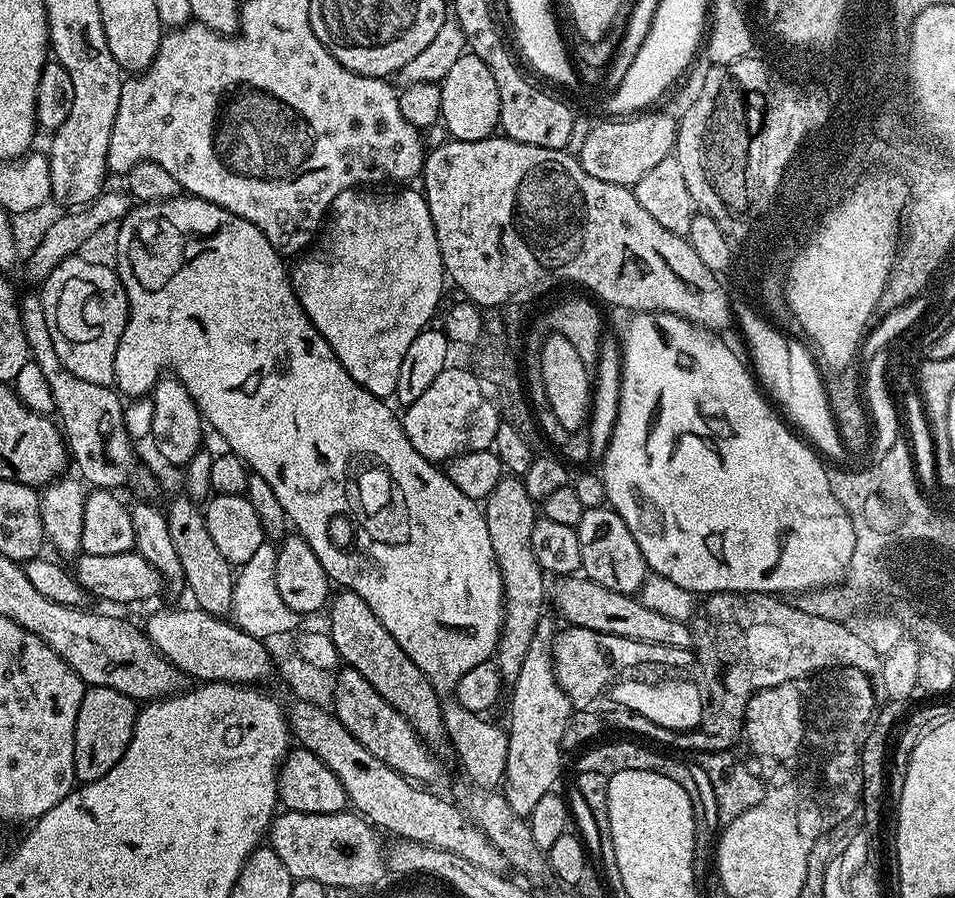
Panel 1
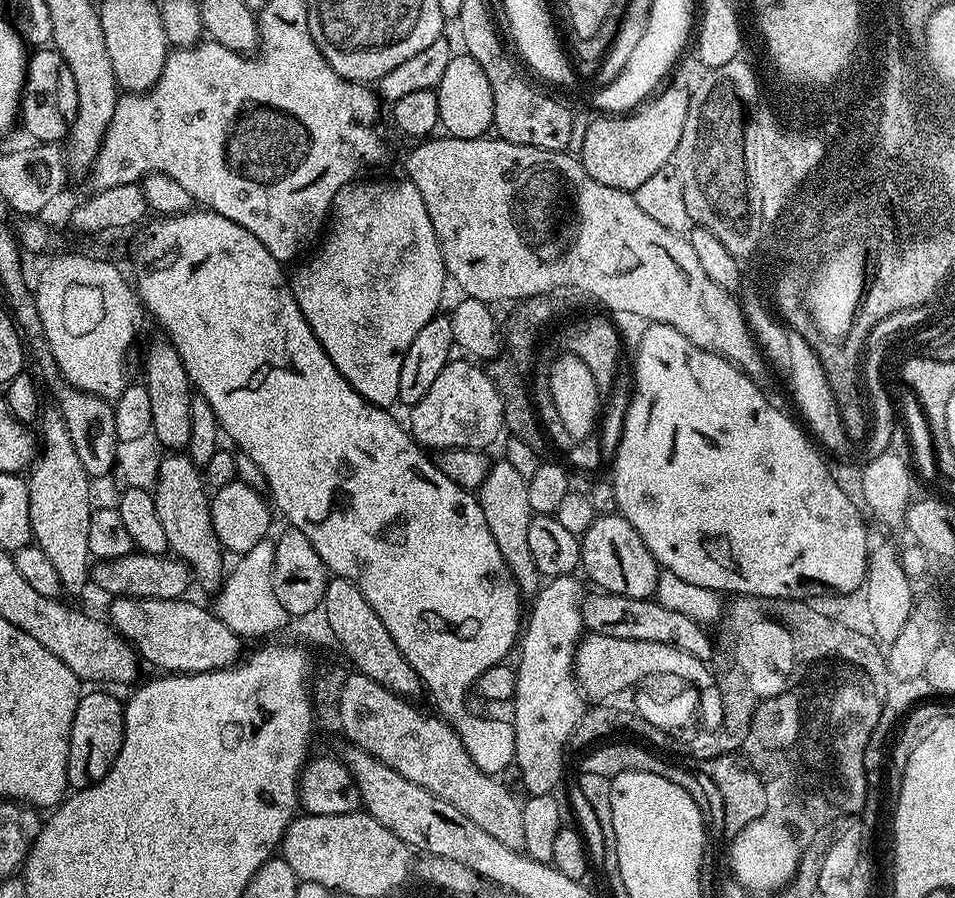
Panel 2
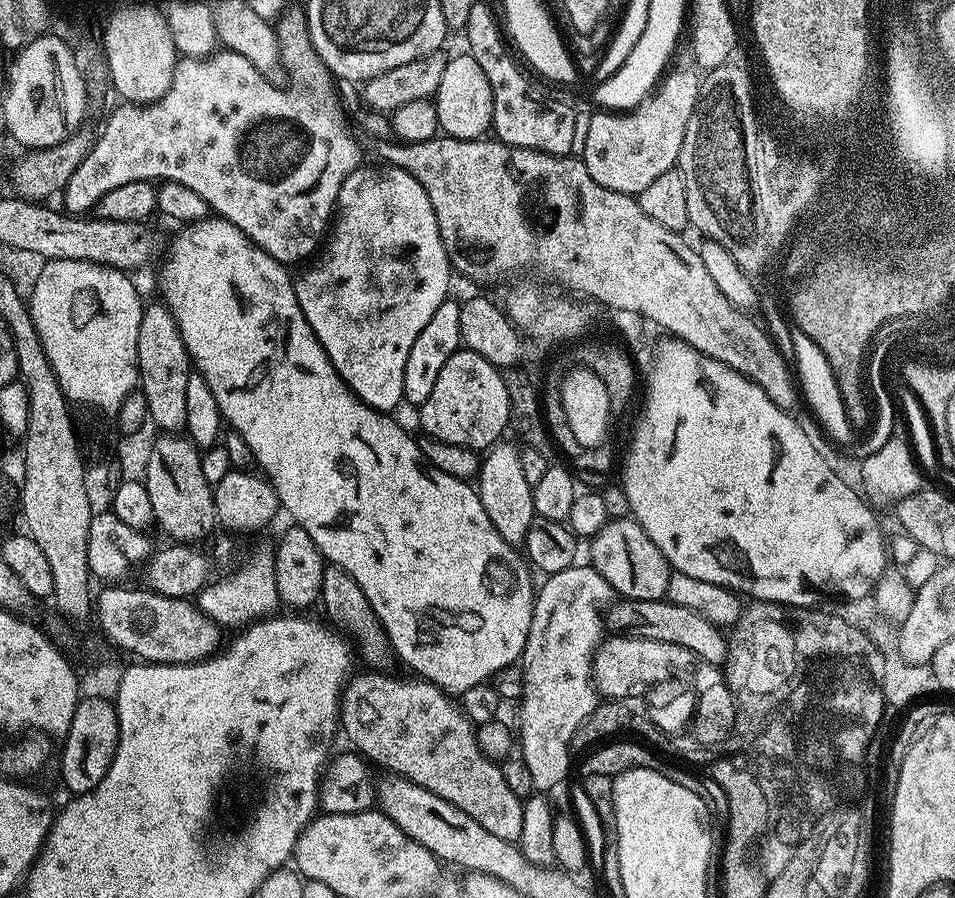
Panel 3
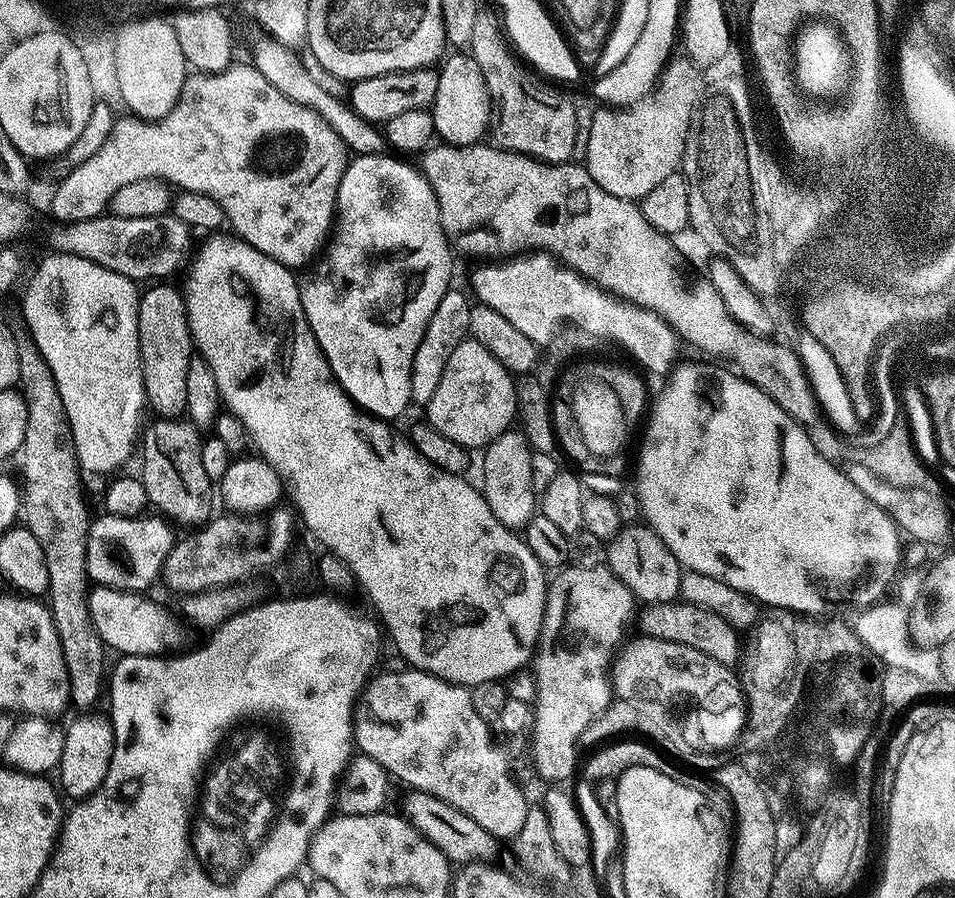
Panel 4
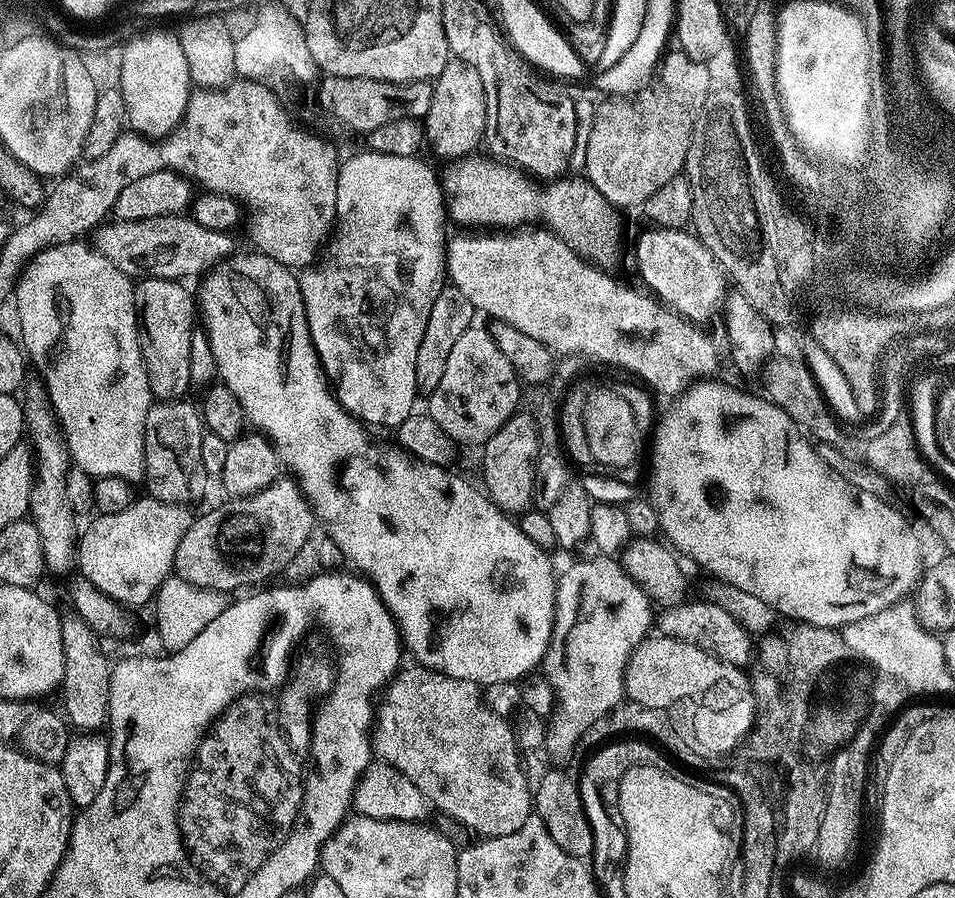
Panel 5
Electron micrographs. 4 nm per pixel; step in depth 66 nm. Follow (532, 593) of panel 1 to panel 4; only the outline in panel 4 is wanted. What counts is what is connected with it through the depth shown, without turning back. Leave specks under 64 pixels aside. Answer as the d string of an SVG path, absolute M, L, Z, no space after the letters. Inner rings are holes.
M509 430L503 432L483 449L484 484L482 491L484 501L490 506L494 518L513 530L523 529L533 515L538 512L538 498L532 485L532 453L528 437L523 431Z

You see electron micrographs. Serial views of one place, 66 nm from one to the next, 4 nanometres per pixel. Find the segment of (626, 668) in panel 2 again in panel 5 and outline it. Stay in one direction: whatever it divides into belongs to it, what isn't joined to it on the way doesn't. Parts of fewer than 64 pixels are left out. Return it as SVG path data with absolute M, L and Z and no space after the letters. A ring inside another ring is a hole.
M649 634L628 659L628 668L624 671L624 694L627 699L647 706L668 704L680 699L680 696L704 691L726 672L732 677L735 671L714 658L714 654L698 650L698 646L690 646L690 642L678 642L678 638Z

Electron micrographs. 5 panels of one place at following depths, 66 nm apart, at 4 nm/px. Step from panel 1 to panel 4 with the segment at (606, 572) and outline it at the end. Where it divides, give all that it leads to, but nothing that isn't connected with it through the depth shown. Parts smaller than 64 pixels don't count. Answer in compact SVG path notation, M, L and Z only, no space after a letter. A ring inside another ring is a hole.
M624 526L619 535L608 545L607 567L611 568L619 580L632 592L637 601L645 605L661 604L676 600L680 595L682 569L678 558L647 526Z

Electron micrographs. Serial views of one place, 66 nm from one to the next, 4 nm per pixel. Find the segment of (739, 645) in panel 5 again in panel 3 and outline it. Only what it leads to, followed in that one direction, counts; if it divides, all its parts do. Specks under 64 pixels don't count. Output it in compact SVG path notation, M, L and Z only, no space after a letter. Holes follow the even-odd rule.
M668 599L663 600L625 600L615 605L616 613L610 616L617 633L654 638L654 642L674 642L674 646L686 646L700 660L722 666L728 657L728 636L725 629L707 620L694 610L686 610L686 606L672 604Z

